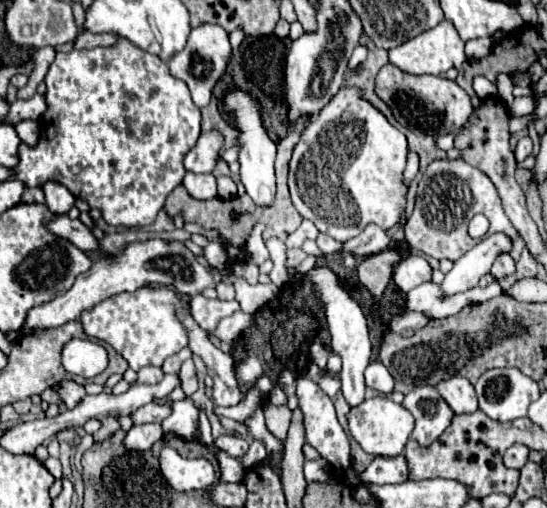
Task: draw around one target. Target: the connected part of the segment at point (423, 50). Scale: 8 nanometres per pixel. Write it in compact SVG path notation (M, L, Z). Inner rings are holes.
M448 20L440 22L436 28L426 30L422 34L418 34L416 38L410 38L408 42L392 48L388 54L390 54L390 64L394 64L400 70L404 70L408 74L414 74L414 76L444 74L450 68L460 68L464 64L464 60L466 60L464 40L458 36L454 24L448 22Z

